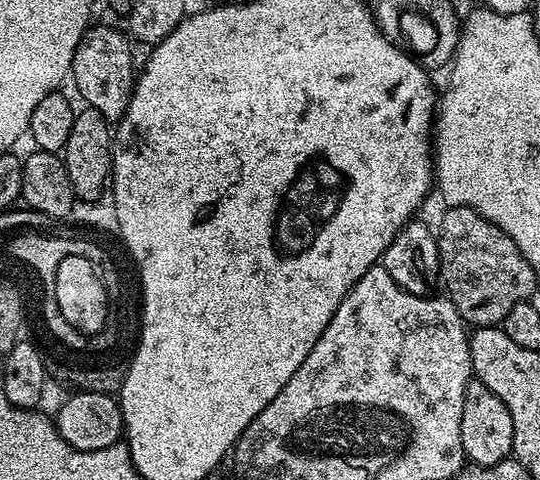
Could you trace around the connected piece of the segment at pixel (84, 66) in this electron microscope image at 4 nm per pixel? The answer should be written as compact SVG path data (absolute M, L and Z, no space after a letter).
M97 25L87 29L76 47L70 68L72 82L89 108L100 111L106 121L116 123L124 115L130 96L134 93L136 65L134 69L134 53L130 50L132 41L123 30L122 34L110 25Z

